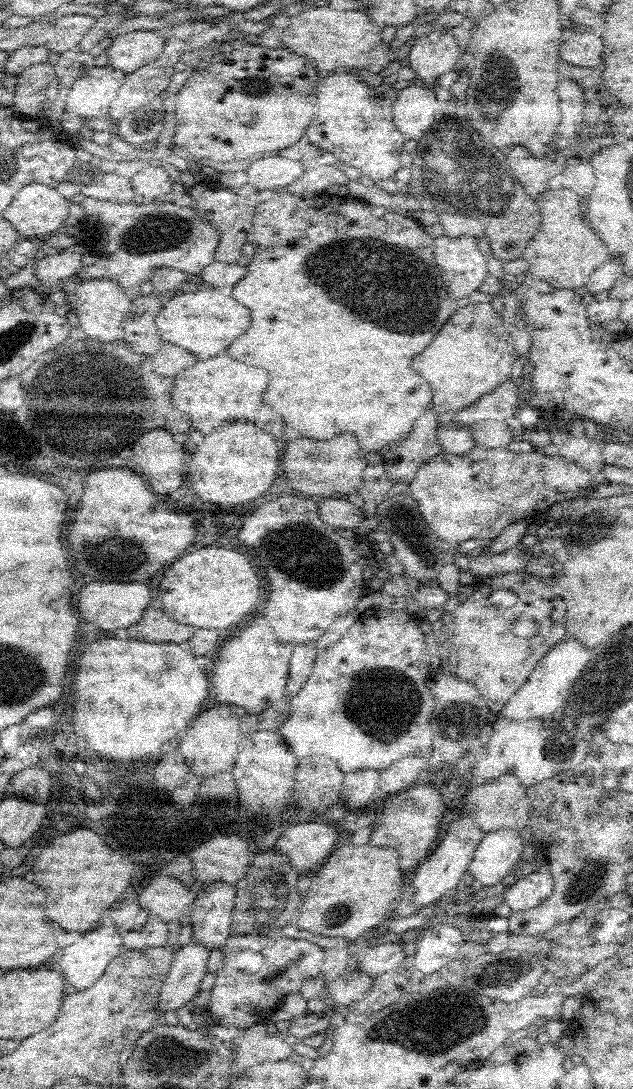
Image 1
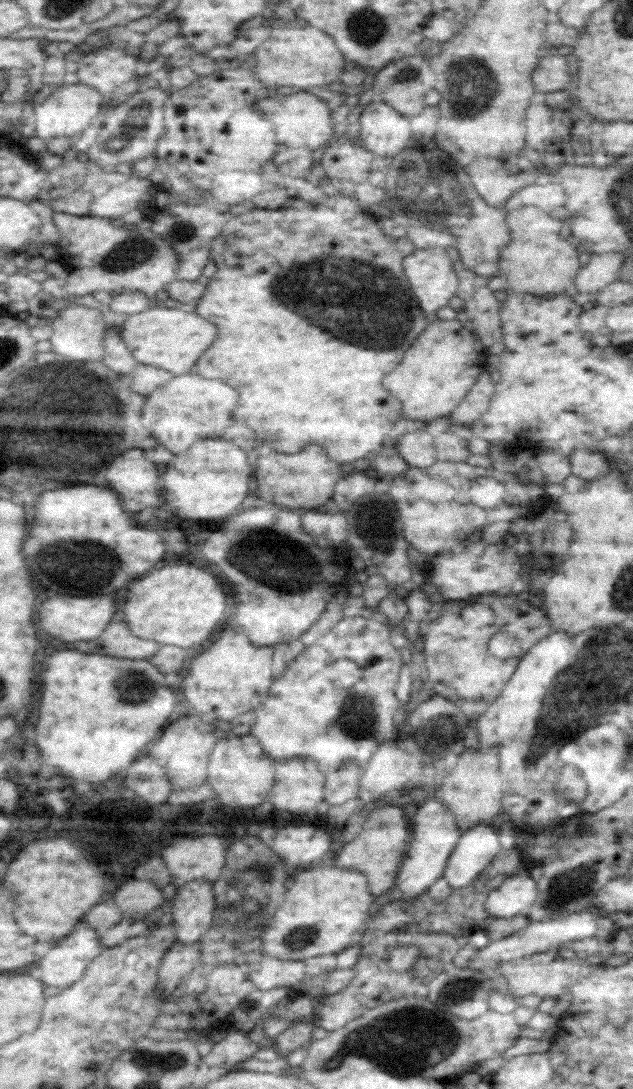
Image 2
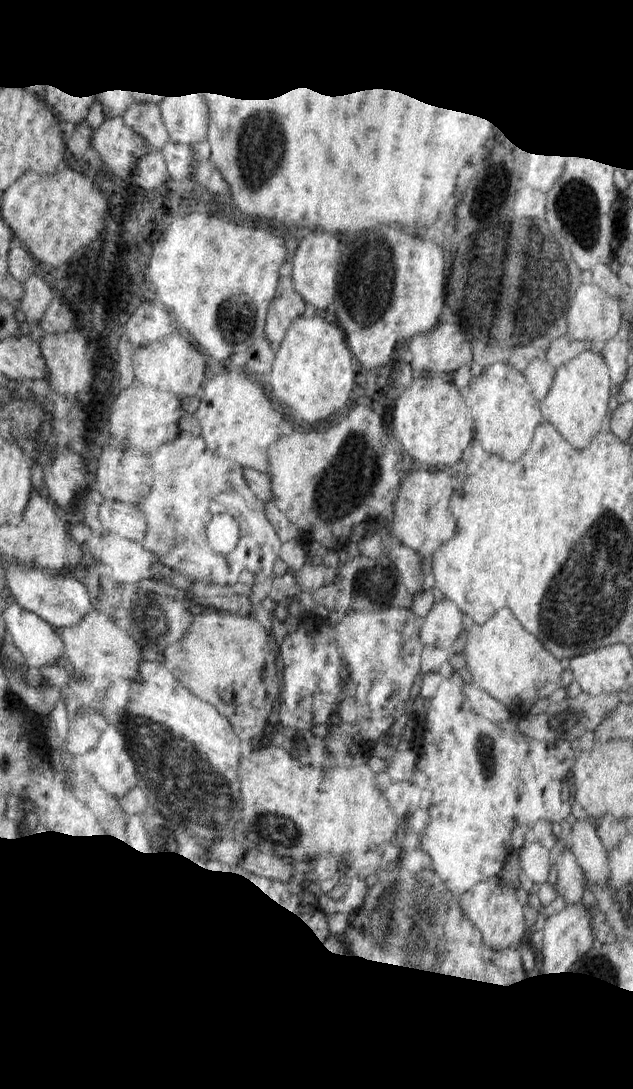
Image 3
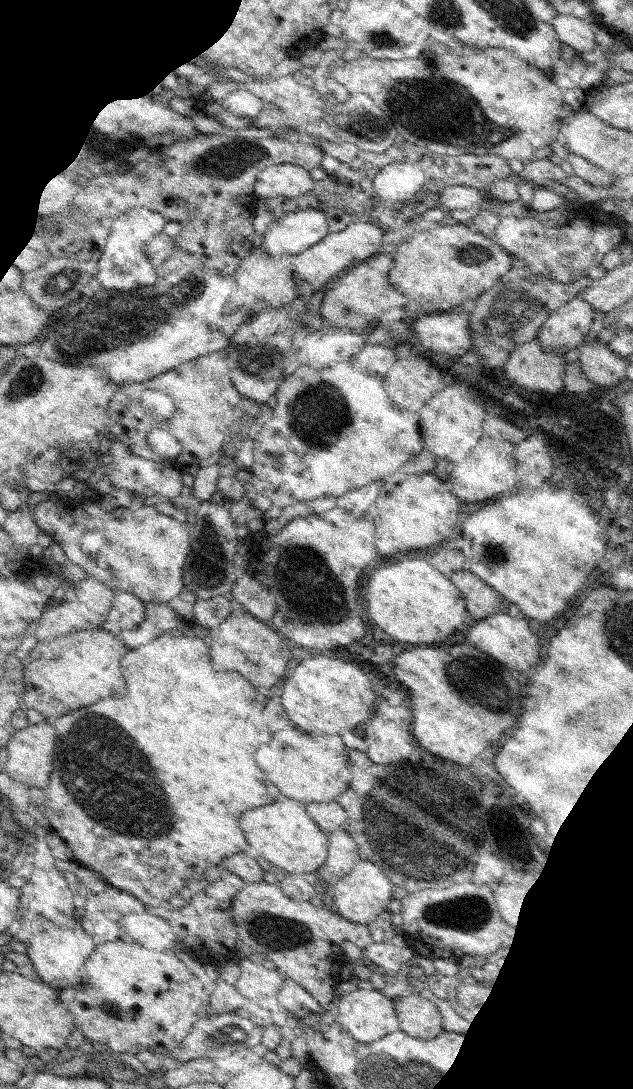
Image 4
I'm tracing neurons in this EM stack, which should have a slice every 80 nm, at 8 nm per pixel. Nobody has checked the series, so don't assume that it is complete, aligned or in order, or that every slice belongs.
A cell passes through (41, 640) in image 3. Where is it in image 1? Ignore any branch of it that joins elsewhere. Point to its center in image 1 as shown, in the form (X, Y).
(500, 849)

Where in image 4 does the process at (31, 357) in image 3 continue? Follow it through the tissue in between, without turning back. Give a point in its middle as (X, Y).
(566, 329)

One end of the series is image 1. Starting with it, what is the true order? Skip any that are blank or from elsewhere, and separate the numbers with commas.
1, 4, 2, 3

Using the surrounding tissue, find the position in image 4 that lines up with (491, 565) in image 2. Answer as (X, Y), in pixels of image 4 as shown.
(125, 480)

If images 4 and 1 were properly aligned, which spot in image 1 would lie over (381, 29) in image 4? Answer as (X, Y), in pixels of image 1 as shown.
(526, 1063)

